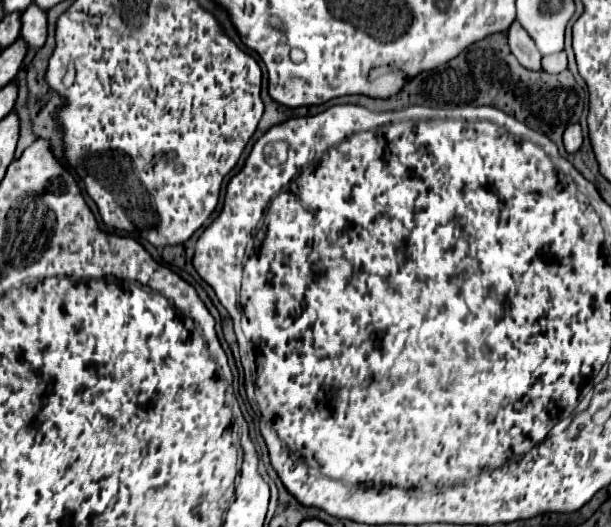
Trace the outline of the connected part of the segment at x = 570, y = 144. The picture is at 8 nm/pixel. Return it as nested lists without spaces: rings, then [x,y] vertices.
[[[568,125],[566,131],[564,131],[564,147],[568,153],[576,153],[582,145],[582,131],[580,131],[580,125]]]

